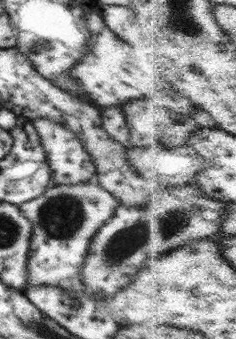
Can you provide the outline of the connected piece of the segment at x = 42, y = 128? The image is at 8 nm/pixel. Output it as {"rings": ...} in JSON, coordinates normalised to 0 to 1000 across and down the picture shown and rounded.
{"rings":[[[144,348],[131,363],[178,413],[229,540],[381,540],[411,516],[411,496],[352,437],[343,401],[305,392],[280,369],[237,363],[229,348]]]}

